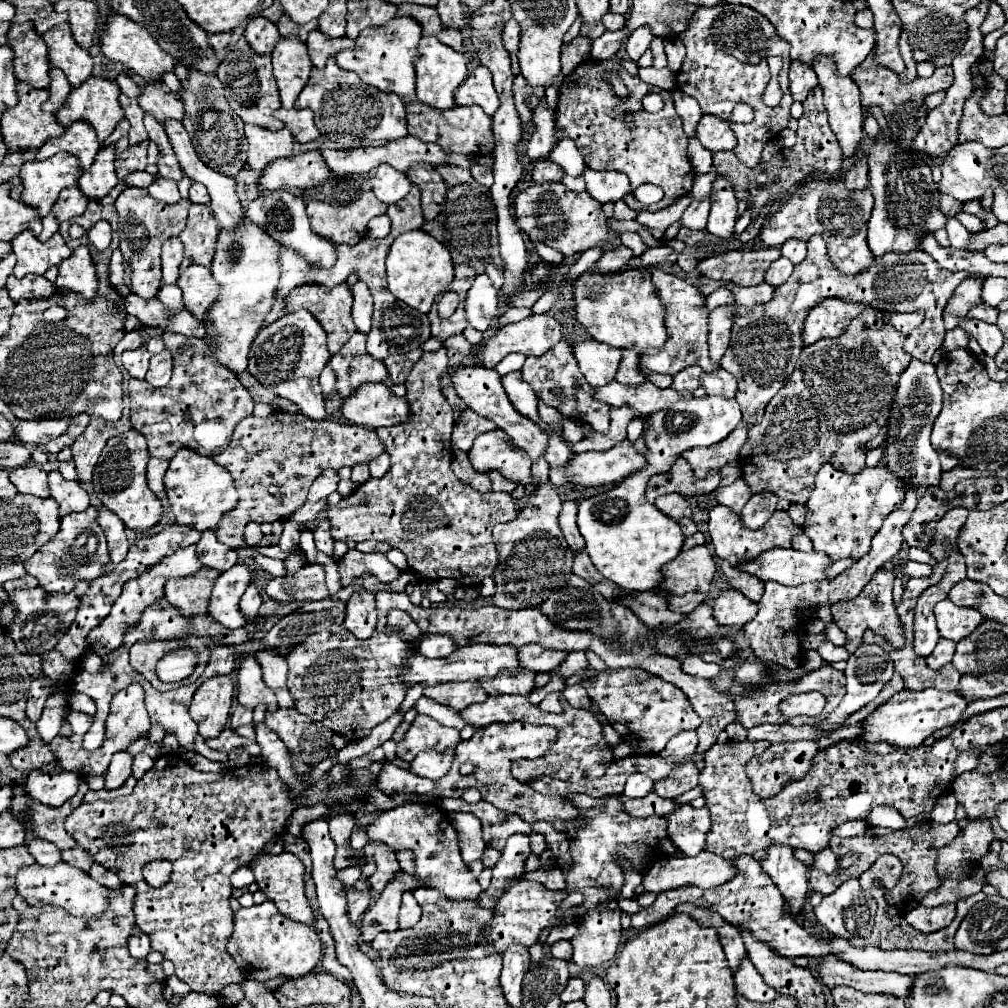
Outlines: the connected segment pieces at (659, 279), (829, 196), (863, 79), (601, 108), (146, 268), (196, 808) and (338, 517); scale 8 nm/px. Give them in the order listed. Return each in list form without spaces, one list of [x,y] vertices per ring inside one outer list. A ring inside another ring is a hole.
[[[653,269],[651,273],[653,287],[657,289],[657,297],[661,299],[665,307],[665,327],[667,327],[667,343],[657,349],[643,351],[639,355],[639,371],[641,375],[649,377],[653,373],[663,373],[663,375],[675,375],[683,371],[685,367],[699,365],[705,373],[717,371],[721,365],[709,359],[709,349],[707,349],[707,319],[709,319],[709,309],[705,306],[705,297],[699,290],[677,275],[665,273],[661,269]]]
[[[811,179],[807,183],[803,183],[801,187],[797,187],[787,201],[783,201],[783,205],[771,213],[771,219],[765,221],[765,231],[761,231],[761,241],[767,245],[767,247],[781,247],[787,239],[803,239],[807,241],[813,233],[821,233],[823,239],[827,241],[827,247],[831,251],[831,259],[835,263],[835,267],[839,271],[845,271],[845,273],[853,273],[855,271],[863,271],[865,267],[869,267],[869,263],[873,263],[873,253],[869,251],[867,247],[867,221],[869,221],[869,215],[871,215],[871,209],[873,209],[873,195],[867,189],[863,191],[851,191],[845,187],[843,181],[839,179]]]
[[[871,51],[869,57],[859,67],[855,67],[849,77],[859,87],[861,105],[863,107],[873,107],[873,105],[883,107],[883,113],[885,113],[885,119],[887,119],[891,131],[901,141],[907,141],[907,143],[913,141],[913,137],[917,135],[917,131],[921,131],[921,125],[925,123],[925,115],[927,115],[927,107],[923,105],[925,95],[943,91],[943,89],[947,89],[953,83],[953,71],[951,71],[951,67],[939,67],[939,69],[935,69],[935,73],[929,79],[917,77],[913,83],[901,83],[899,77],[897,77],[897,73],[893,73],[891,69],[875,63],[875,51]]]
[[[611,57],[607,61],[587,59],[571,75],[567,75],[559,87],[559,103],[555,109],[555,139],[569,137],[575,141],[579,153],[583,155],[585,167],[595,171],[621,171],[629,177],[631,193],[625,197],[625,203],[641,211],[645,209],[633,195],[633,191],[643,183],[653,183],[665,191],[665,197],[659,201],[659,209],[673,205],[679,197],[689,195],[695,171],[687,157],[687,135],[683,133],[681,119],[675,113],[671,93],[661,87],[651,87],[639,77],[627,75],[621,67],[621,57]],[[611,71],[623,77],[631,97],[619,101],[613,95],[613,89],[603,81],[603,75]],[[647,93],[659,93],[665,101],[665,107],[659,113],[647,113],[641,105],[641,99]],[[625,115],[633,115],[633,125],[625,125]]]
[[[131,187],[117,197],[115,209],[119,215],[119,249],[123,251],[123,257],[129,265],[131,291],[145,299],[155,297],[161,287],[161,245],[185,229],[189,199],[175,205],[167,205],[153,199],[147,191]]]
[[[163,755],[157,761],[165,767],[145,773],[125,803],[81,803],[67,817],[65,829],[95,863],[125,875],[135,885],[135,925],[149,933],[155,951],[173,961],[175,975],[193,991],[219,995],[223,987],[243,981],[241,969],[225,949],[233,929],[229,877],[267,841],[285,833],[295,803],[277,771],[265,765],[245,765],[215,775],[185,765],[187,761],[177,755]],[[157,857],[173,865],[173,877],[171,883],[153,889],[139,877],[143,865]]]
[[[441,347],[441,349],[435,351],[435,353],[423,353],[423,357],[413,365],[413,369],[411,369],[411,373],[409,373],[409,377],[407,377],[407,381],[405,381],[405,387],[407,387],[405,399],[407,399],[407,403],[409,403],[409,407],[411,407],[411,417],[409,417],[405,423],[401,423],[401,425],[377,429],[379,441],[385,445],[385,451],[391,455],[391,467],[389,467],[389,471],[387,471],[385,477],[381,477],[381,479],[371,479],[371,481],[359,485],[359,487],[353,491],[353,495],[349,495],[347,499],[341,499],[337,505],[329,505],[329,507],[327,507],[327,511],[329,511],[329,517],[327,517],[327,519],[329,519],[329,523],[331,523],[331,537],[333,537],[335,541],[355,541],[355,543],[367,541],[367,539],[387,541],[387,543],[391,543],[395,549],[399,549],[399,551],[405,553],[407,563],[409,563],[409,569],[415,571],[415,573],[419,573],[421,579],[425,579],[425,581],[439,581],[439,579],[449,577],[449,579],[459,581],[463,587],[477,587],[485,577],[493,575],[493,571],[495,571],[495,567],[497,567],[497,551],[495,551],[495,547],[493,547],[493,535],[491,535],[491,531],[493,531],[493,527],[495,527],[497,523],[511,521],[513,517],[519,515],[519,501],[513,499],[509,493],[495,493],[495,491],[479,493],[479,491],[475,491],[473,487],[469,487],[469,485],[457,481],[457,477],[453,475],[453,471],[451,471],[451,461],[447,459],[447,449],[451,449],[453,409],[451,409],[451,405],[445,401],[445,397],[441,395],[441,389],[439,389],[439,375],[441,375],[443,371],[447,371],[445,347]]]

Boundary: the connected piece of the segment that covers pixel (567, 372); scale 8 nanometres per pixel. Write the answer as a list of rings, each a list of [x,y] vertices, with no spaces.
[[[559,341],[557,345],[553,345],[541,357],[527,357],[521,373],[523,373],[523,379],[533,389],[537,389],[537,395],[545,405],[555,407],[561,415],[565,415],[565,417],[569,417],[577,423],[591,425],[595,431],[605,433],[609,429],[611,407],[605,407],[605,403],[597,403],[593,399],[595,387],[589,387],[589,383],[585,383],[585,377],[581,375],[579,367],[577,367],[577,361],[573,357],[571,345],[567,341]]]

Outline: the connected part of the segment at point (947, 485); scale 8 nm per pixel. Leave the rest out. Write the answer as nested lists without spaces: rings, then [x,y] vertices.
[[[955,467],[955,469],[947,471],[947,473],[943,473],[939,487],[941,487],[943,491],[951,491],[951,489],[953,489],[953,487],[955,487],[959,481],[963,481],[963,479],[969,479],[969,469]]]

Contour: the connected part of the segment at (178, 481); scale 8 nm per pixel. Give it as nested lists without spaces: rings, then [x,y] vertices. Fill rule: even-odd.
[[[181,449],[171,459],[163,483],[165,483],[165,493],[167,493],[171,513],[175,515],[177,523],[193,527],[199,533],[207,529],[217,531],[221,517],[231,513],[239,503],[231,473],[225,471],[225,467],[219,467],[213,459],[205,459],[189,449]]]

